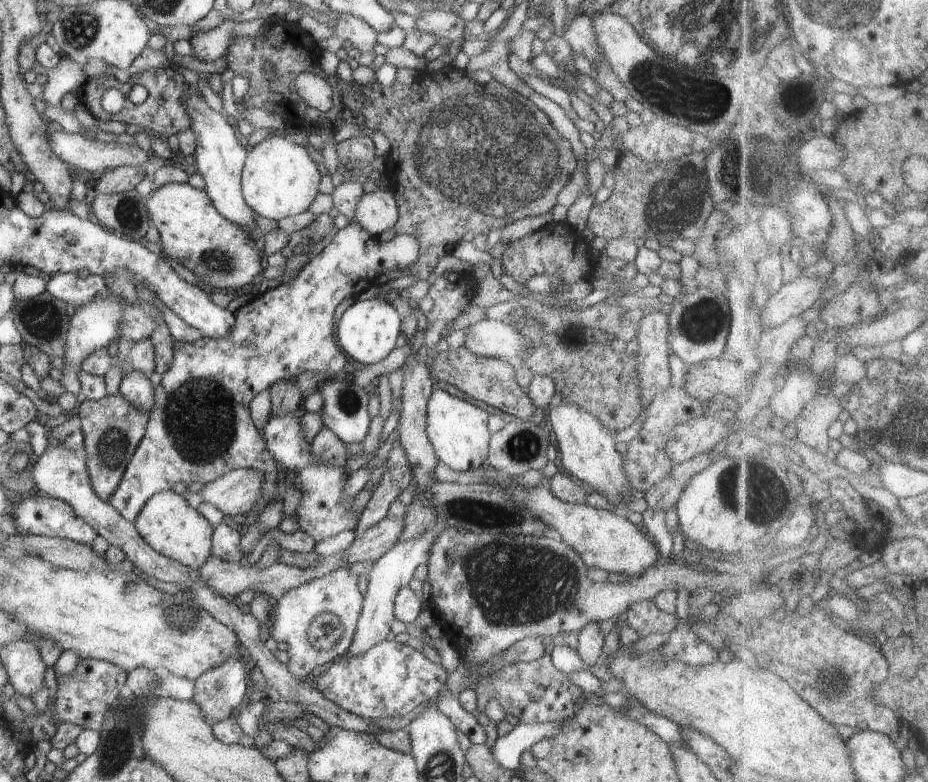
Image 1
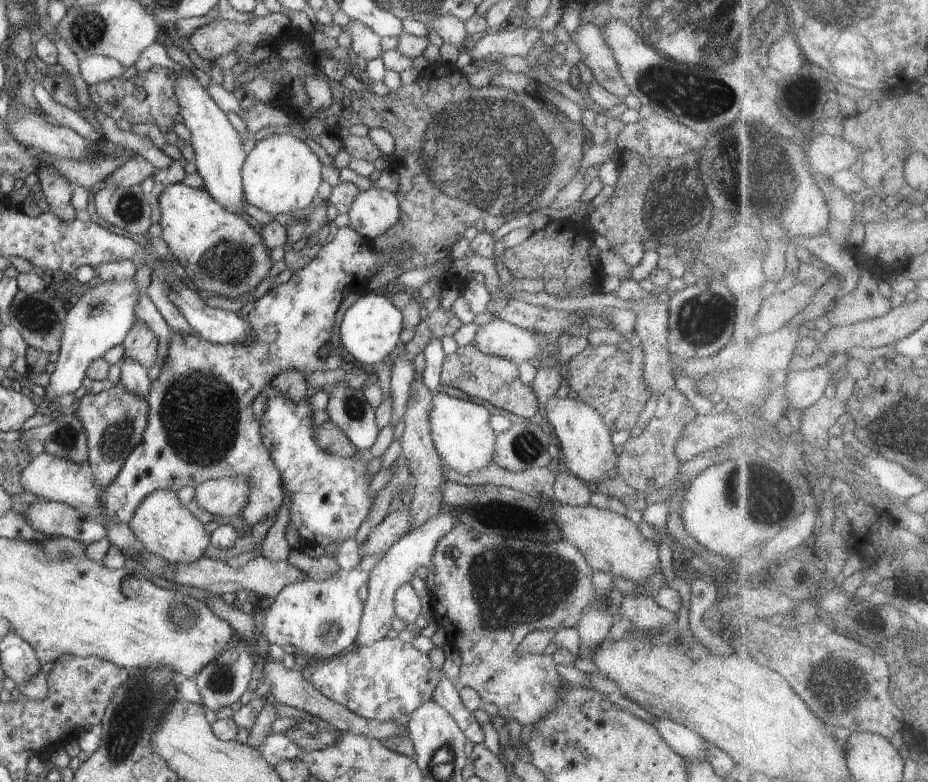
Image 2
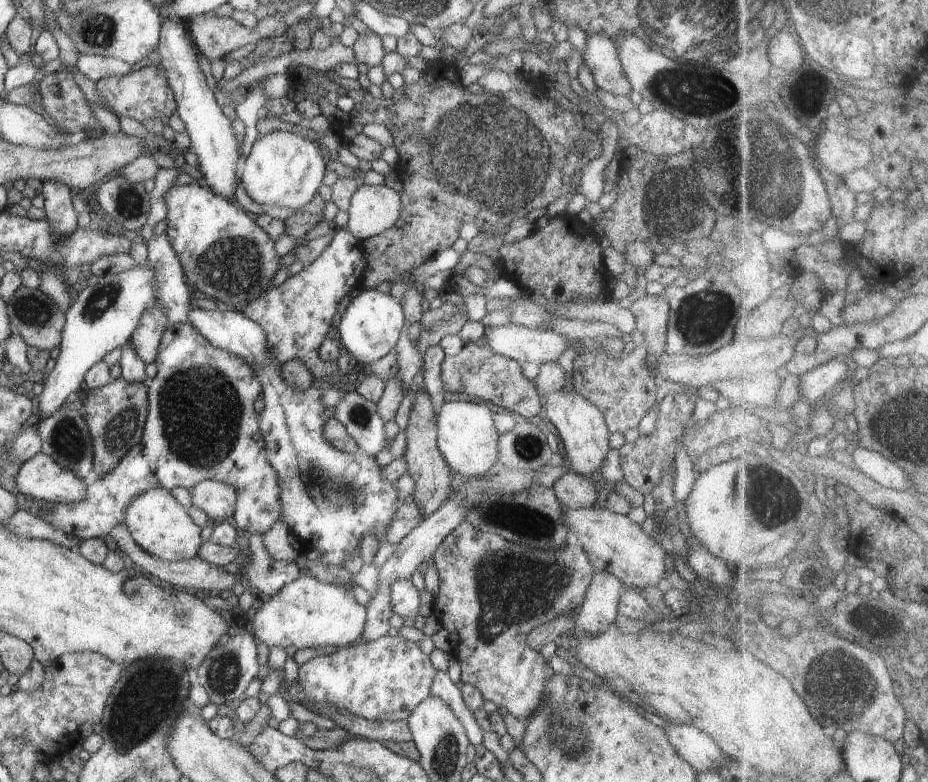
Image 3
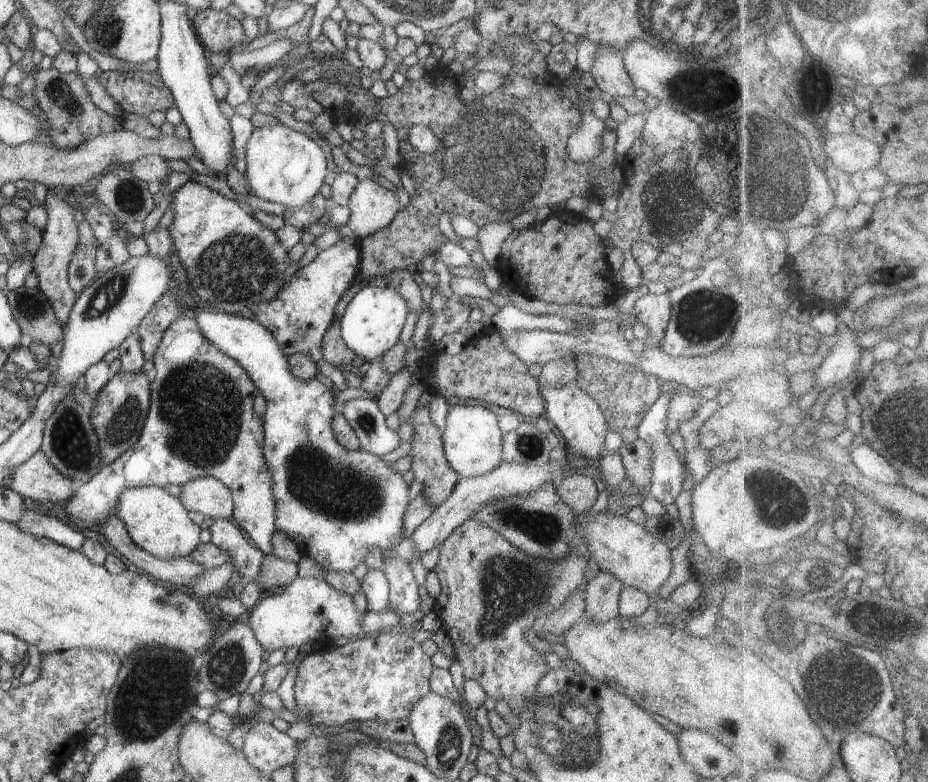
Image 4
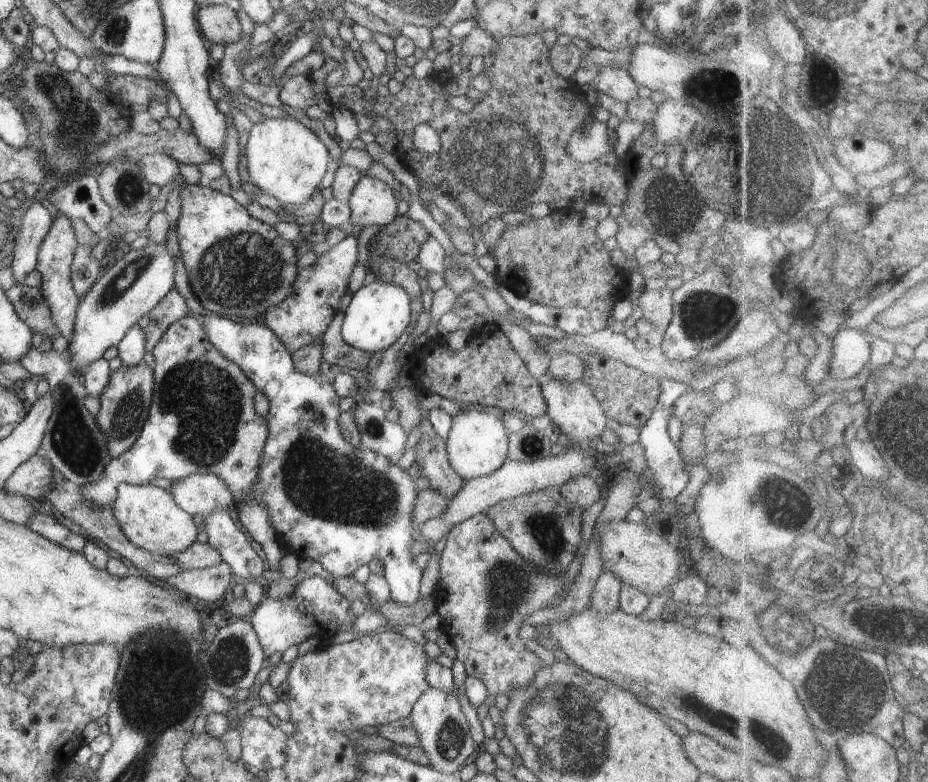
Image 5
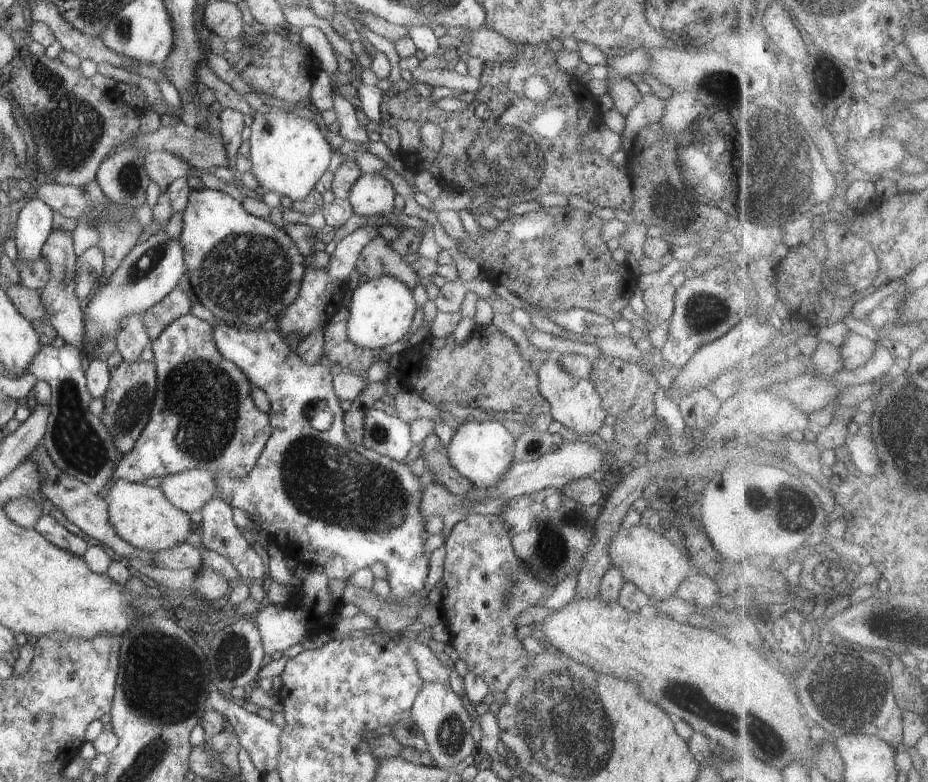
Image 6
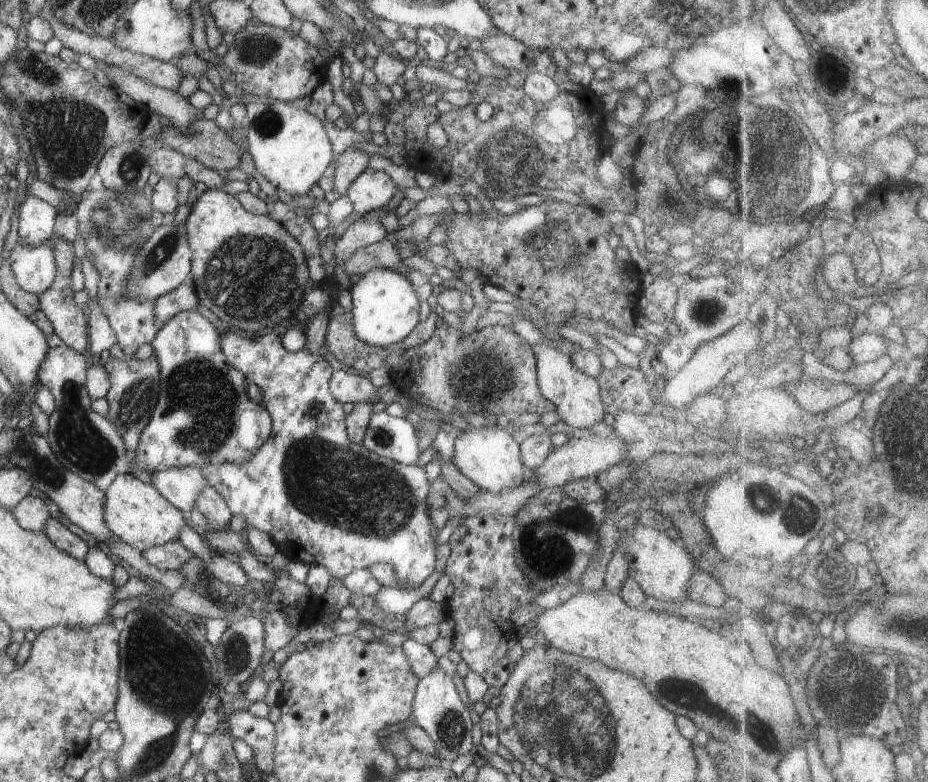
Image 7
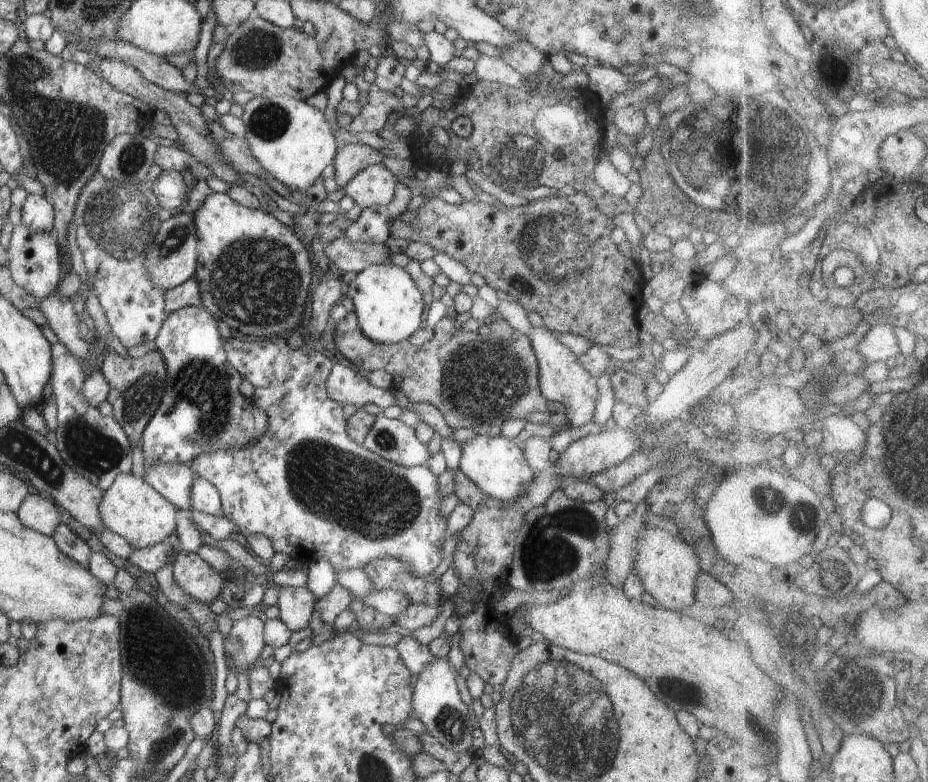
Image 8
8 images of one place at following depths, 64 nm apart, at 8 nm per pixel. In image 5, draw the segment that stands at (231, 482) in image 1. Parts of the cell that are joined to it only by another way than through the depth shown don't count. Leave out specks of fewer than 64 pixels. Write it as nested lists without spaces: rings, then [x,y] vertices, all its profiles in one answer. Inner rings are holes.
[[[195,474],[184,477],[182,480],[172,483],[173,499],[180,508],[184,509],[184,512],[188,514],[202,514],[202,516],[208,515],[210,512],[216,511],[230,511],[234,513],[235,502],[233,500],[230,489],[226,486],[226,483],[213,474]]]

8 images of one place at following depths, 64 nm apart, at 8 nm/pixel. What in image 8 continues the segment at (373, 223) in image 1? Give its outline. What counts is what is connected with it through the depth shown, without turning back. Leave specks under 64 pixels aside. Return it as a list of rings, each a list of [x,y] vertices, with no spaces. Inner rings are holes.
[[[382,164],[368,166],[358,172],[346,186],[350,196],[362,209],[373,205],[388,205],[398,186],[394,174]]]

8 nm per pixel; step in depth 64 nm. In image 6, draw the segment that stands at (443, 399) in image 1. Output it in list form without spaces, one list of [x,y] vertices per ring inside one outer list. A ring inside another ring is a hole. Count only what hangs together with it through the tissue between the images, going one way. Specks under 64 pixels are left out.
[[[461,419],[460,423],[454,428],[454,434],[450,444],[447,446],[447,455],[451,465],[468,480],[471,480],[477,487],[489,487],[496,484],[496,481],[507,471],[510,463],[514,461],[515,438],[514,430],[509,424],[503,423],[497,419],[481,419],[465,421]]]

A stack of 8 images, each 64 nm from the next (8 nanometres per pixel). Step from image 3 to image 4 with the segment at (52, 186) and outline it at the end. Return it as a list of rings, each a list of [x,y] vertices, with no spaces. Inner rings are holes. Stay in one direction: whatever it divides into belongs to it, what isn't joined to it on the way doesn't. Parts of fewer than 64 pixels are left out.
[[[48,188],[44,207],[47,212],[47,225],[43,228],[43,243],[32,257],[34,260],[33,270],[38,276],[38,289],[46,295],[52,303],[56,316],[60,319],[62,326],[67,323],[72,307],[77,299],[77,294],[72,290],[68,280],[69,264],[73,254],[79,245],[79,225],[74,219],[73,208],[64,198],[59,188]]]

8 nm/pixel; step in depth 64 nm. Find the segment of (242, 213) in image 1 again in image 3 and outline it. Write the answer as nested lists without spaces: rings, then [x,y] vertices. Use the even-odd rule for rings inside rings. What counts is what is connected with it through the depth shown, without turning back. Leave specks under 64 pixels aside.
[[[162,17],[157,48],[162,57],[160,66],[165,70],[165,76],[177,102],[175,112],[185,124],[191,140],[189,150],[198,158],[198,166],[205,180],[205,186],[216,195],[236,203],[234,193],[238,188],[239,180],[236,176],[241,171],[238,139],[232,122],[216,103],[212,90],[206,83],[202,65],[196,61],[196,55],[200,52],[192,42],[186,22]]]

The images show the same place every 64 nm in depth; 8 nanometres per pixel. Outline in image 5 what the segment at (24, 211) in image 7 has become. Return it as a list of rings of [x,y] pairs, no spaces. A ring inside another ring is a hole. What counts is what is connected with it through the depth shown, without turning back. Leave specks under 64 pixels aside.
[[[39,202],[26,210],[20,228],[12,236],[13,258],[10,270],[16,285],[22,285],[26,275],[36,268],[41,240],[50,230],[52,221],[50,212]]]

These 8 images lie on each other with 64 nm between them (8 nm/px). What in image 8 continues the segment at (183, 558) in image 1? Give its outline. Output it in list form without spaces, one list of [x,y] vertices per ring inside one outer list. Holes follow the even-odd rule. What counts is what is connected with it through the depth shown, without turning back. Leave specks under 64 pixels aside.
[[[132,473],[116,476],[112,486],[103,491],[99,516],[105,528],[122,536],[133,548],[164,543],[177,526],[176,508],[144,482],[143,478]]]

